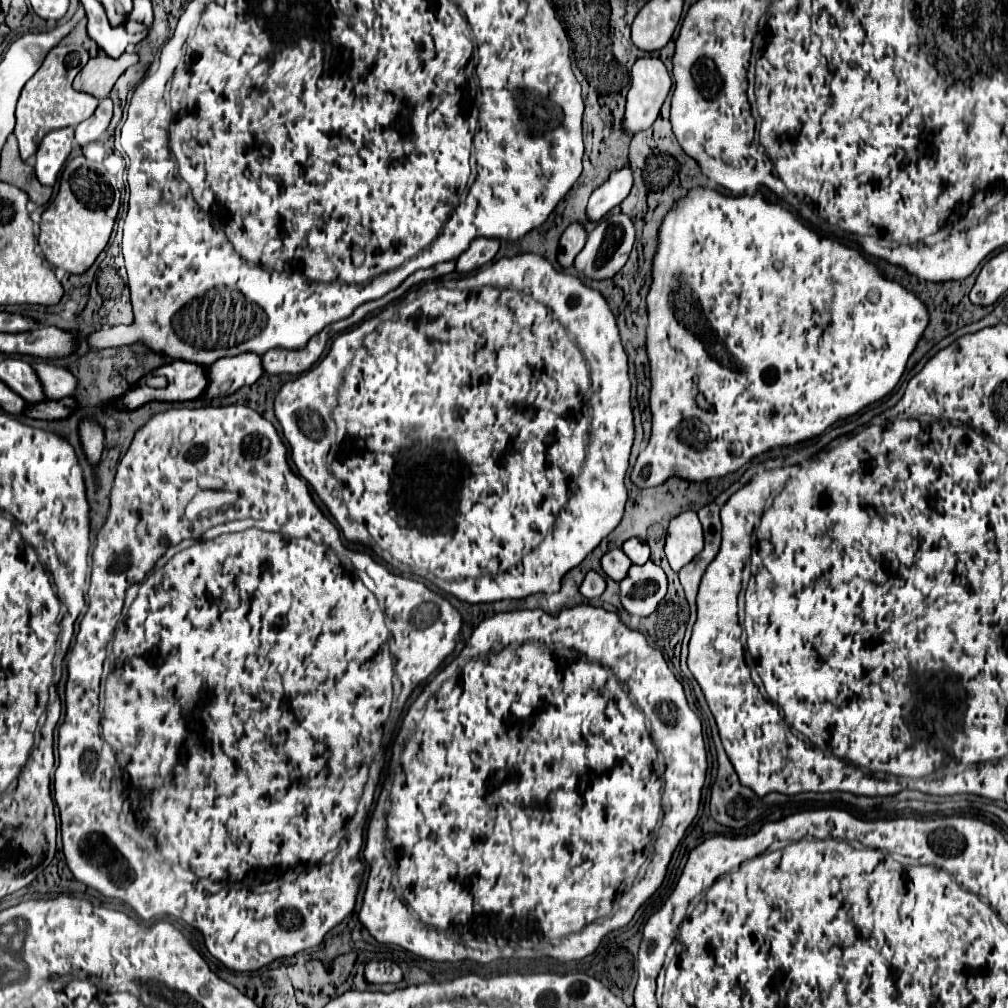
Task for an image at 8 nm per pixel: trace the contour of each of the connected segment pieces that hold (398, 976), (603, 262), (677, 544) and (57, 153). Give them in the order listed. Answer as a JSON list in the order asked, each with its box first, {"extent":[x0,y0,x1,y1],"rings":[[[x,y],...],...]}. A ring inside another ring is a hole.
[{"extent":[365,960,403,984],"rings":[[[371,960],[365,968],[365,978],[371,984],[397,984],[403,980],[403,970],[391,960]]]},{"extent":[575,212,635,280],"rings":[[[623,212],[609,214],[603,220],[599,220],[599,224],[595,226],[593,232],[589,232],[585,248],[575,258],[575,270],[591,280],[613,278],[625,266],[625,262],[631,254],[633,242],[635,242],[635,226],[633,226],[631,218]]]},{"extent":[665,512,703,572],"rings":[[[683,512],[675,516],[667,530],[665,554],[675,572],[687,566],[703,550],[703,530],[697,512]]]},{"extent":[35,128,73,186],"rings":[[[73,128],[55,130],[43,138],[35,154],[35,172],[41,184],[53,186],[57,182],[57,174],[60,173],[71,152],[71,142]]]}]

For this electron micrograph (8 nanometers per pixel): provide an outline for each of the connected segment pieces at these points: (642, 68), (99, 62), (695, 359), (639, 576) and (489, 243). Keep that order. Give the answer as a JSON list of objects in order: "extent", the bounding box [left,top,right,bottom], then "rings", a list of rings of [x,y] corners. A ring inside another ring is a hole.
[{"extent":[625,58,671,134],"rings":[[[639,58],[631,70],[631,90],[627,94],[625,130],[637,134],[649,128],[667,94],[671,90],[671,76],[659,58]]]},{"extent":[73,54,137,98],"rings":[[[99,54],[89,58],[85,68],[77,74],[73,88],[77,92],[87,92],[95,98],[107,98],[117,78],[133,64],[137,64],[137,54],[123,54],[119,58],[109,58],[107,54]]]},{"extent":[631,188,929,488],"rings":[[[691,188],[687,196],[679,198],[677,204],[665,214],[657,230],[657,250],[651,268],[651,286],[647,294],[647,356],[651,368],[651,392],[649,408],[653,416],[653,428],[647,448],[641,450],[637,464],[633,468],[631,480],[637,488],[659,486],[669,478],[681,478],[687,482],[705,482],[711,478],[723,478],[747,466],[753,458],[779,450],[791,448],[801,442],[821,436],[829,426],[845,420],[865,406],[879,402],[883,396],[893,392],[901,380],[907,360],[917,348],[923,332],[929,324],[929,312],[921,298],[913,290],[907,290],[899,282],[887,278],[875,264],[863,258],[855,248],[843,246],[835,240],[821,238],[817,232],[807,228],[799,216],[781,204],[769,202],[761,192],[743,196],[723,196],[711,188]],[[703,394],[711,408],[703,410],[697,406],[695,396]],[[699,428],[703,428],[703,438]]]},{"extent":[621,560,667,618],"rings":[[[651,560],[643,566],[631,566],[629,574],[621,580],[621,604],[633,616],[645,618],[645,616],[653,614],[657,610],[659,602],[665,598],[665,594],[667,594],[667,576],[661,570],[661,566],[657,566]]]},{"extent":[457,238,499,272],"rings":[[[475,238],[465,254],[457,258],[457,272],[471,272],[491,262],[499,250],[497,238]]]}]

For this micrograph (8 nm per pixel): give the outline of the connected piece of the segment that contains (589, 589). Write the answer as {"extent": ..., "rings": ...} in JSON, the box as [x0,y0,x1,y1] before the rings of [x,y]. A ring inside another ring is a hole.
{"extent":[581,570,605,600],"rings":[[[589,570],[581,584],[581,594],[591,600],[591,598],[599,598],[603,592],[605,592],[605,578],[595,570]]]}

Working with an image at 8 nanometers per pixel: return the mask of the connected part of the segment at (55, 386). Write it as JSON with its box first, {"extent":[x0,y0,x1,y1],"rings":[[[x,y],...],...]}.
{"extent":[31,362,77,400],"rings":[[[35,362],[31,366],[43,386],[45,398],[61,400],[61,398],[67,398],[75,392],[77,380],[73,378],[73,374],[67,368],[61,368],[51,362]]]}

